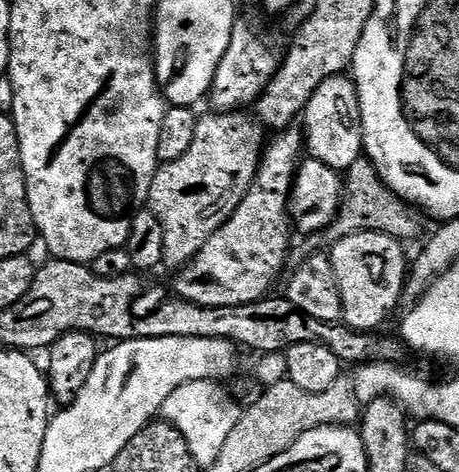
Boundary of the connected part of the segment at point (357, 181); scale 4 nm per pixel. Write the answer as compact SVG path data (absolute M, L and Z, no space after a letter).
M363 155L355 159L355 163L351 163L349 169L344 170L343 196L341 208L337 210L337 218L323 232L314 233L308 238L310 250L324 250L327 242L341 241L344 237L350 237L356 233L385 233L402 243L408 243L415 240L421 233L420 216L422 217L422 214L414 206L396 197L387 188L384 179L377 174L377 168L373 166L372 161Z

